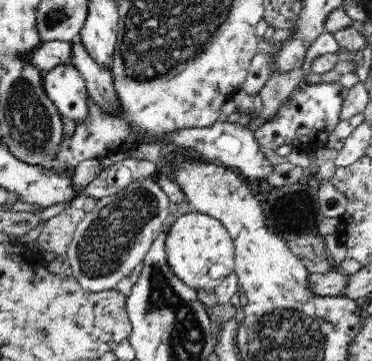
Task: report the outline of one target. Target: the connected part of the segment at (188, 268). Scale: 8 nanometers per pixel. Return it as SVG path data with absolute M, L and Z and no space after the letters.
M188 211L171 225L166 243L169 267L177 278L194 290L200 287L212 292L234 271L234 242L225 227L213 216Z

